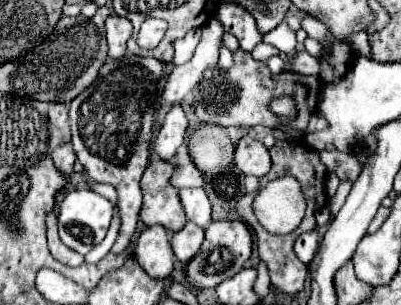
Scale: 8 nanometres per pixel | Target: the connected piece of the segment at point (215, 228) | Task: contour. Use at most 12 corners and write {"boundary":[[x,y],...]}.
{"boundary":[[212,221],[182,267],[198,289],[236,275],[252,253],[242,221]]}

